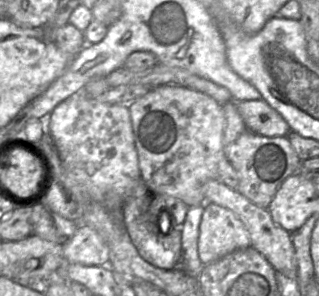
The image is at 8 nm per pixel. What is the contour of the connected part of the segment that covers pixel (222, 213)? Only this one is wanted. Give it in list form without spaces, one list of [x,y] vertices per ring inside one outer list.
[[[206,203],[199,226],[198,256],[203,265],[251,246],[250,234],[235,213]]]

